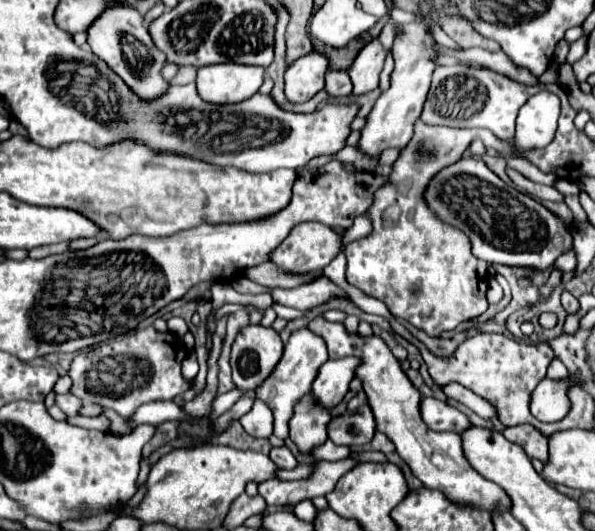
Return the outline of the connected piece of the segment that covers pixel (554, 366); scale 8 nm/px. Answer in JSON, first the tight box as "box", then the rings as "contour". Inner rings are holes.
{"box":[547,358,569,380],"contour":[[[555,358],[555,360],[549,364],[547,376],[549,376],[551,380],[563,380],[563,378],[567,378],[567,376],[569,376],[569,372],[567,372],[565,364],[563,364],[559,358]]]}

